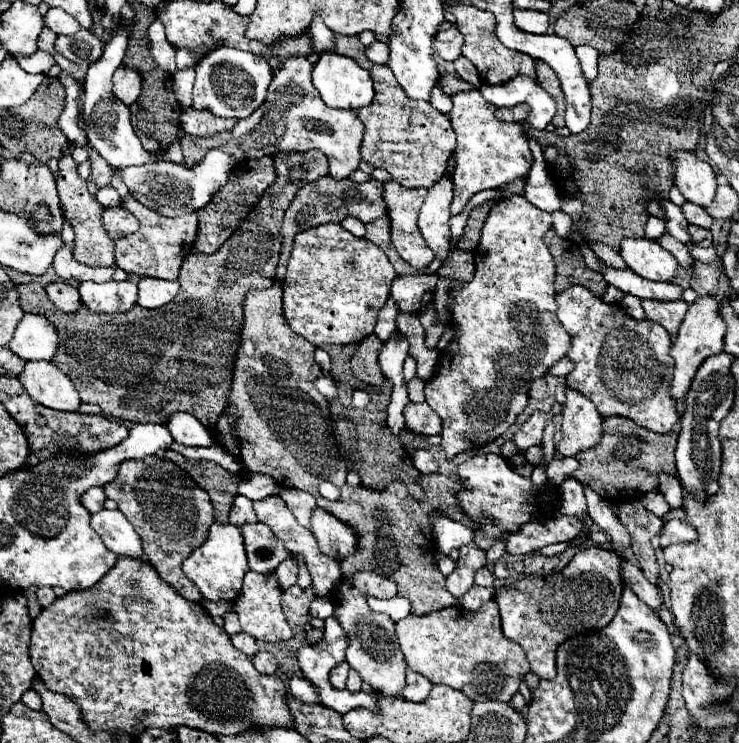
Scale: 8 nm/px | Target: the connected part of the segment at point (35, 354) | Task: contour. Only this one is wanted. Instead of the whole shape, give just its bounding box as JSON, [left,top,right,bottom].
[12,313,58,361]

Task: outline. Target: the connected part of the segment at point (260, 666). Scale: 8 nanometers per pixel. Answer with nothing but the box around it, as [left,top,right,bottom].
[252,651,278,675]

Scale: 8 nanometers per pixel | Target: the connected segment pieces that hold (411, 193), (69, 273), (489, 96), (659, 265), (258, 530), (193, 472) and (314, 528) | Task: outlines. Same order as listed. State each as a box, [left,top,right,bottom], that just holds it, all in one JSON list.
[[384,181,434,269],[54,217,118,283],[480,77,556,130],[620,239,678,281],[240,523,290,573],[180,461,240,525],[310,507,358,561]]

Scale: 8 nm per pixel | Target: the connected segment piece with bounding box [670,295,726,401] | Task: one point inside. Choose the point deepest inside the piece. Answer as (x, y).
(700, 335)

